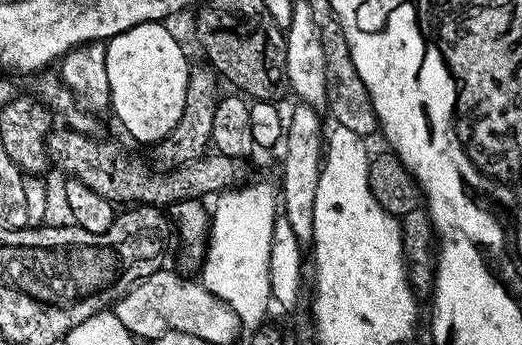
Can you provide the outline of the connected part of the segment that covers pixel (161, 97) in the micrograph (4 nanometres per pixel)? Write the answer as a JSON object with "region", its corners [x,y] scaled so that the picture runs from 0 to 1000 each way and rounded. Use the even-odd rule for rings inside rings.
{"region":[[[312,64],[264,70],[203,119],[203,212],[213,264],[211,322],[266,417],[295,423],[347,354],[358,270],[362,183],[343,116]]]}

